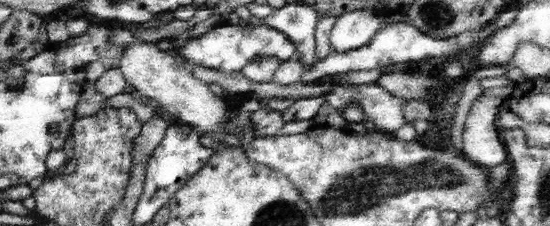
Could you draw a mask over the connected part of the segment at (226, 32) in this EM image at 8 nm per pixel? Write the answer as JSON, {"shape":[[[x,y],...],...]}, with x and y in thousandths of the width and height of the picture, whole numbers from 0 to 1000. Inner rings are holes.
{"shape":[[[453,97],[447,115],[398,102],[378,150],[371,150],[364,168],[344,173],[335,221],[327,230],[327,248],[342,257],[358,292],[407,323],[440,314],[455,274],[478,252],[502,252],[513,274],[538,261],[542,243],[540,204],[516,146],[478,111],[456,115]]]}

